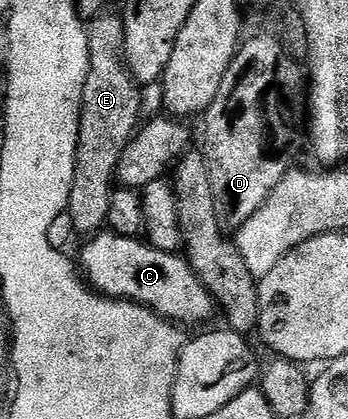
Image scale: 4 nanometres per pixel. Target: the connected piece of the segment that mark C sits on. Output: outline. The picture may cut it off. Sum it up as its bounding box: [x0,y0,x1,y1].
[80,231,216,327]

